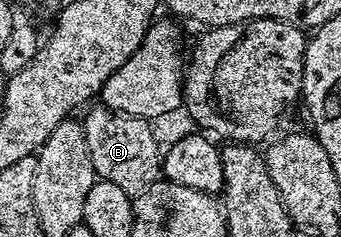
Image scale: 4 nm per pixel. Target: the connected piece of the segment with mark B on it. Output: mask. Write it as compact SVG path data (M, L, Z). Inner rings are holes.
M105 106L97 107L81 121L95 177L120 186L131 198L136 197L160 180L160 148L158 152L158 140L150 129L151 121L140 116L124 116Z

